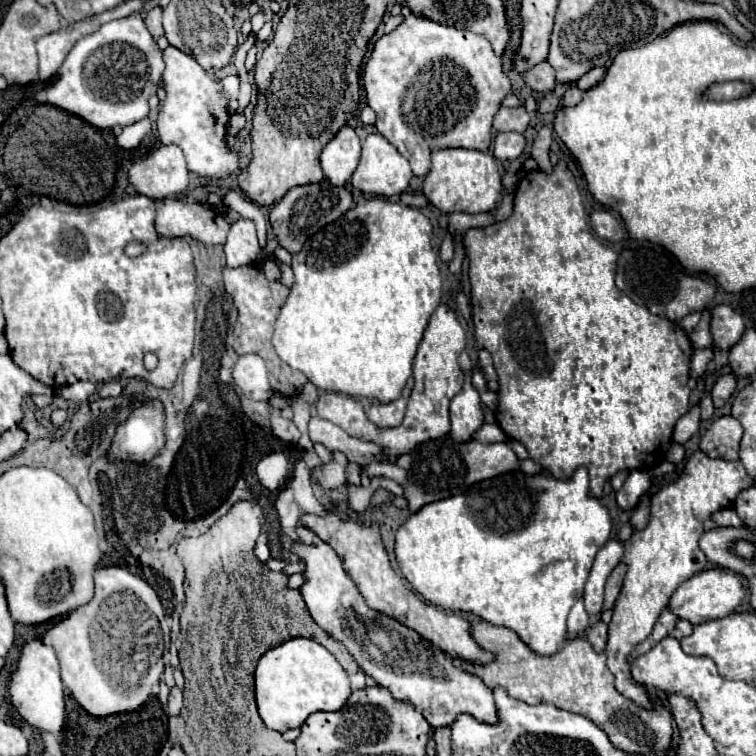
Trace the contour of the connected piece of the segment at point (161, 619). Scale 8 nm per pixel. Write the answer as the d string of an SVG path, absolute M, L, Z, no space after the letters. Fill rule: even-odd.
M109 566L109 568L99 568L95 572L93 600L85 606L79 606L77 610L67 614L63 620L59 620L51 630L47 630L47 634L43 636L43 644L49 644L55 648L57 658L61 662L61 680L71 690L73 698L85 708L89 716L105 718L113 714L139 712L153 696L157 696L159 680L167 664L165 660L165 652L169 644L167 626L169 626L167 612L157 592L143 578L131 574L127 568ZM121 592L129 592L129 596L133 596L135 626L133 626L133 644L131 644L131 668L125 668L123 674L115 676L115 684L111 684L95 664L95 656L89 640L89 628L97 616L99 606L113 594L121 594Z

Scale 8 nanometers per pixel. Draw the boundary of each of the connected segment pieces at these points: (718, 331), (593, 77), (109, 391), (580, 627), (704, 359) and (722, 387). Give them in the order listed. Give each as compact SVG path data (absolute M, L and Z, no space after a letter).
M717 304L711 308L711 334L713 342L721 350L733 348L745 330L741 314L737 314L729 304Z
M605 66L591 68L583 78L579 78L579 80L577 80L577 86L579 86L581 90L589 90L589 88L597 86L597 84L605 78L605 72L607 72L607 68L605 68Z
M111 380L111 382L105 382L99 386L101 398L113 398L113 396L119 396L121 392L123 392L123 386L117 380Z
M579 598L575 602L575 606L571 608L571 612L569 612L569 622L567 622L569 638L577 638L587 626L589 626L589 616L587 616L587 612L583 608L583 600Z
M696 349L690 362L690 376L697 379L706 372L707 364L714 358L714 349Z
M723 374L723 376L713 384L711 396L713 396L715 408L721 408L721 406L731 398L731 394L735 392L735 386L737 386L737 376L735 376L735 374Z

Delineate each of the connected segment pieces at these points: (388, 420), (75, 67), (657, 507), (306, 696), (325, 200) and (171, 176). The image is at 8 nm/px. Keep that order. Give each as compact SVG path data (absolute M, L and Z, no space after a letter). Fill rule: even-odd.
M413 380L407 382L407 386L403 388L403 394L393 400L393 402L373 402L371 408L367 410L367 416L371 418L371 422L375 422L377 426L385 428L385 426L399 426L405 414L405 404L409 398L409 392L413 388Z
M141 14L111 20L95 34L77 40L59 68L59 78L47 88L47 102L83 118L95 128L137 122L149 114L147 100L157 92L157 82L163 72L161 54L163 52L149 34Z
M697 450L687 460L685 472L675 482L663 486L651 496L651 518L647 528L641 532L633 532L633 536L625 542L623 562L627 564L627 576L621 594L615 602L613 618L609 622L609 642L605 654L607 668L615 676L617 690L635 704L645 708L653 706L645 686L637 686L633 682L627 656L637 644L641 644L651 634L659 614L665 610L665 604L677 590L677 586L705 568L707 558L699 548L699 540L705 532L703 522L709 520L717 510L731 508L735 496L751 484L753 480L749 478L739 460L713 460L707 458L707 454L703 454L701 450Z
M291 638L271 650L267 650L255 670L255 696L259 716L267 728L287 732L301 728L313 712L337 712L351 696L349 676L321 644L309 638Z
M321 180L317 184L297 186L291 188L271 210L269 222L273 228L273 234L277 236L279 244L287 248L291 254L299 252L307 236L311 236L321 226L327 226L335 222L339 216L343 216L351 208L351 192L345 186L333 186L329 180Z
M169 144L157 148L151 156L137 160L129 168L129 184L135 188L135 192L151 200L183 194L189 184L183 150Z

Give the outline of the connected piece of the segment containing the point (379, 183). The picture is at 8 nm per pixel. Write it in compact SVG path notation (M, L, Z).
M379 132L369 134L365 138L363 148L361 148L359 166L357 166L357 170L353 172L353 178L351 178L353 188L357 188L357 190L361 190L365 194L387 196L389 198L389 196L395 196L395 194L405 192L411 178L413 178L413 172L411 172L409 162L395 150L393 144L389 144Z

